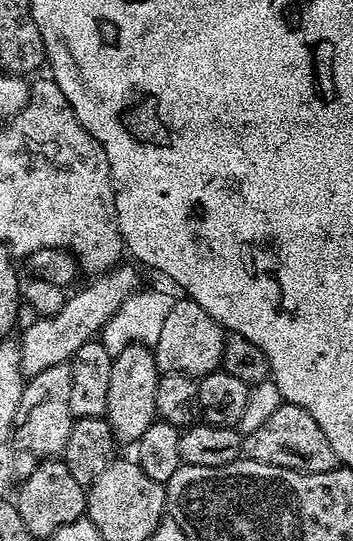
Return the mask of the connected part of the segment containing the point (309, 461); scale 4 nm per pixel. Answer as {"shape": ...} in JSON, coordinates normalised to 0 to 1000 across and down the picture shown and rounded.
{"shape":[[[799,745],[731,797],[700,802],[686,815],[686,837],[705,852],[810,863],[847,874],[909,874],[955,865],[952,835],[935,826],[935,811],[912,804],[912,789],[878,774],[856,752]]]}

